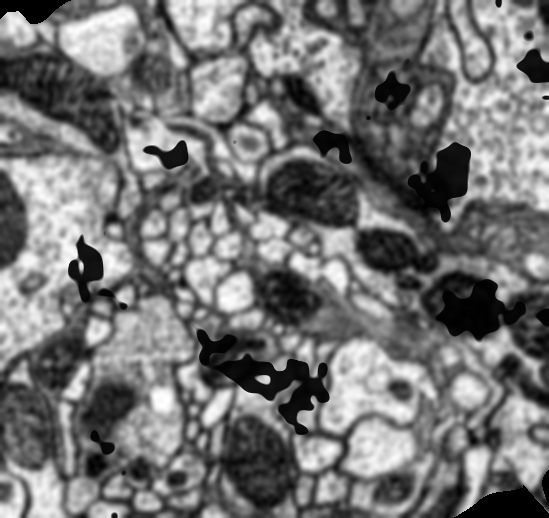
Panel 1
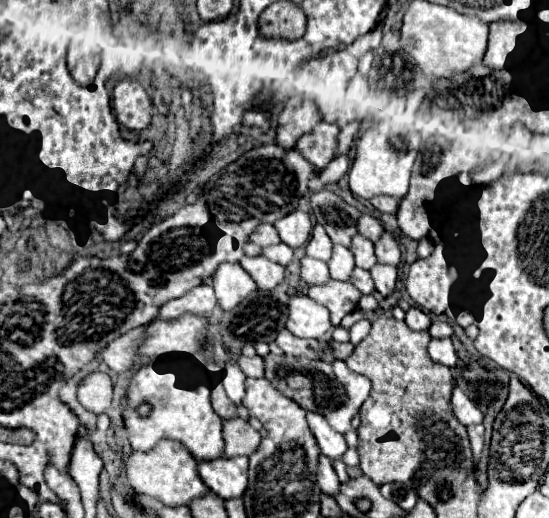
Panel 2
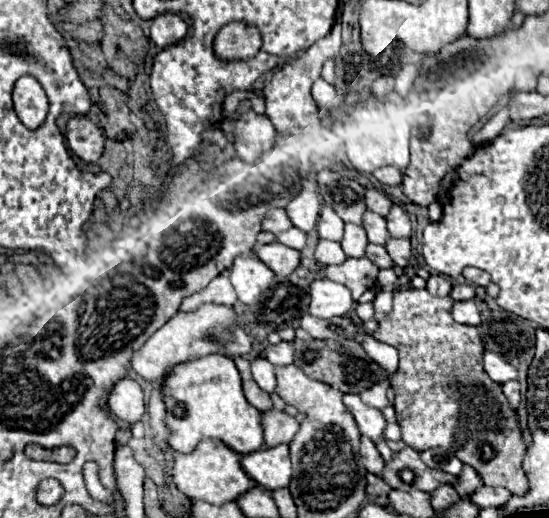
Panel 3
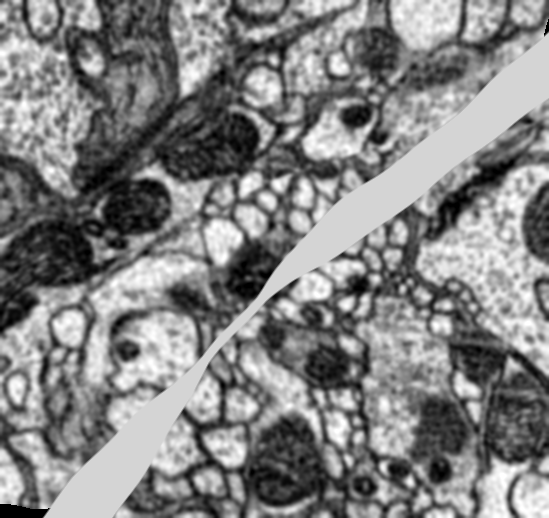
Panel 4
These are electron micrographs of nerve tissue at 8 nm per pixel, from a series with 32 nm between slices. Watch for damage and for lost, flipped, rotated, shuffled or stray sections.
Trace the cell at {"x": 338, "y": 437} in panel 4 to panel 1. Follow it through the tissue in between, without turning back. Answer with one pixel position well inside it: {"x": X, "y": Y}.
{"x": 217, "y": 408}

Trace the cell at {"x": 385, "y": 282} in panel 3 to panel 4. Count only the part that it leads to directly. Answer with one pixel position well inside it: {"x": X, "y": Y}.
{"x": 374, "y": 280}

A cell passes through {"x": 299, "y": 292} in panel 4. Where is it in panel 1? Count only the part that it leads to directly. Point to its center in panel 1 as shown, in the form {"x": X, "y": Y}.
{"x": 236, "y": 294}

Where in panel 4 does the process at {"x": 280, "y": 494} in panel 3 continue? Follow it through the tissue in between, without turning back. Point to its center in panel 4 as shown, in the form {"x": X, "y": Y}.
{"x": 237, "y": 492}

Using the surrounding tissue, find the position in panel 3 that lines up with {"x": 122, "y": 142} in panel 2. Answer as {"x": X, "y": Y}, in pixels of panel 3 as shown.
{"x": 80, "y": 177}

